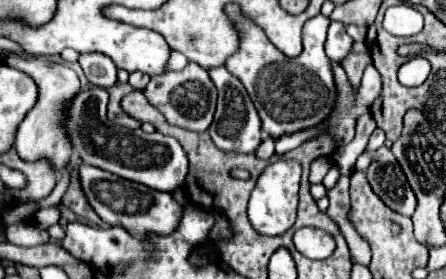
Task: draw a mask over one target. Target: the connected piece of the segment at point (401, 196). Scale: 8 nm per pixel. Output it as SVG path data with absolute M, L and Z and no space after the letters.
M380 147L376 151L374 161L370 163L366 171L368 183L374 189L374 193L396 213L402 215L412 215L416 209L416 197L398 165L394 159L392 151L386 147Z

